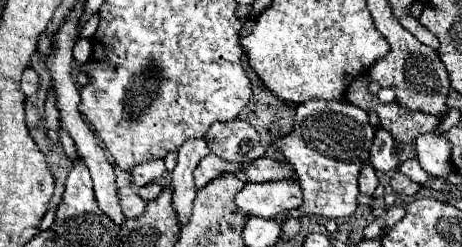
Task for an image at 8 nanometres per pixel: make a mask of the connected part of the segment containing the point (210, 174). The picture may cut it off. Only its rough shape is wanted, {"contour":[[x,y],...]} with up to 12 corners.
{"contour":[[208,155],[194,171],[196,187],[204,187],[222,173],[238,175],[244,165]]}

